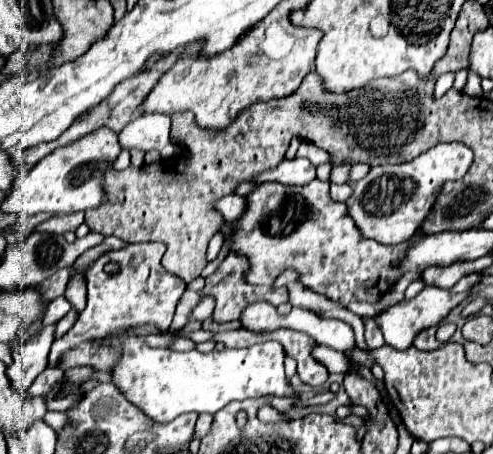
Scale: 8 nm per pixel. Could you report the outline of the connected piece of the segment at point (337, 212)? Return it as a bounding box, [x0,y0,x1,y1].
[221,180,425,306]

